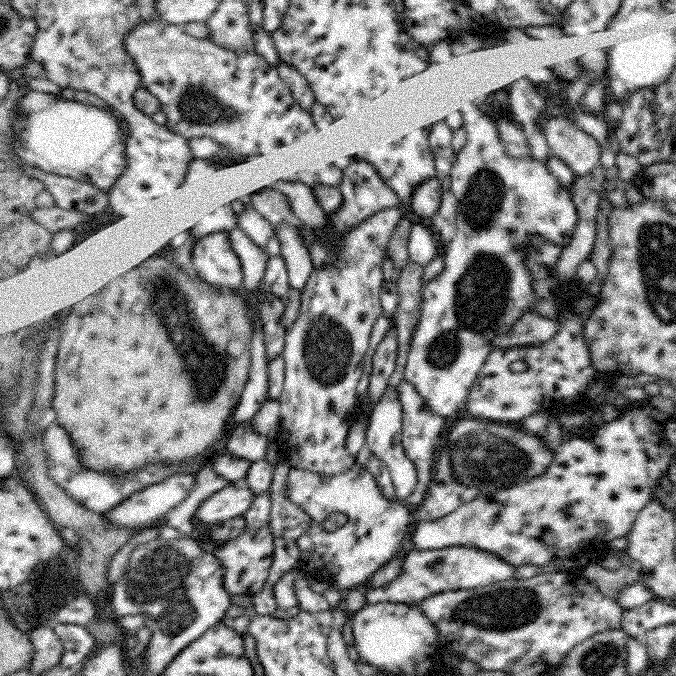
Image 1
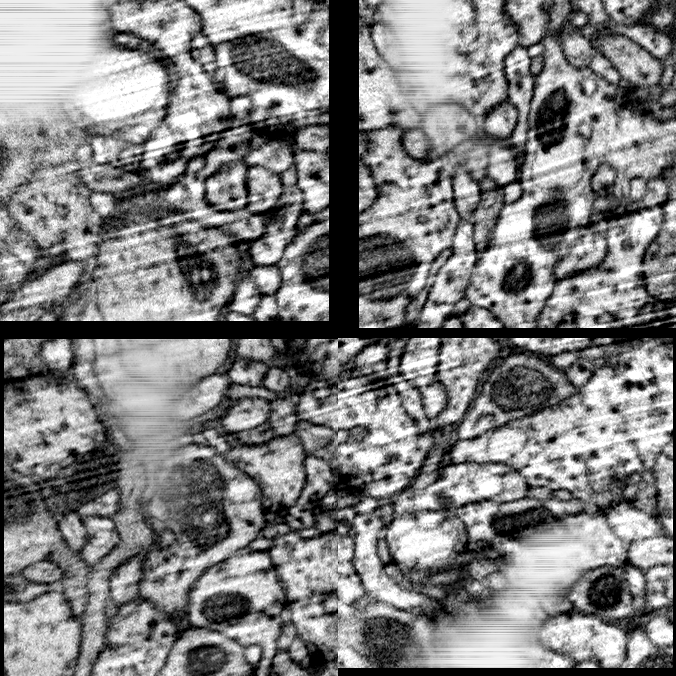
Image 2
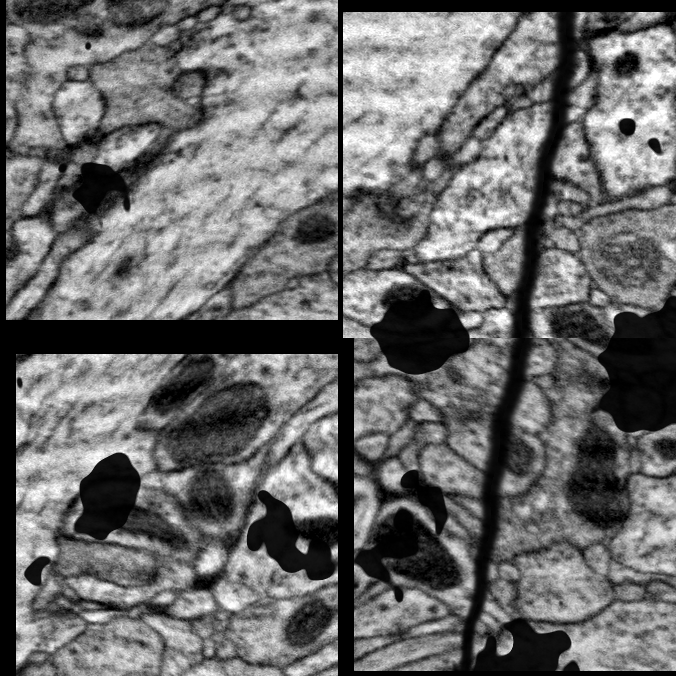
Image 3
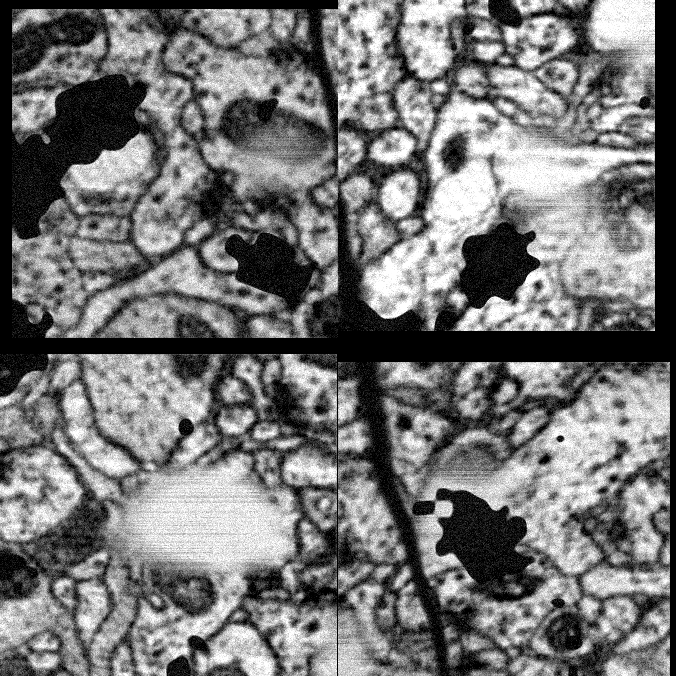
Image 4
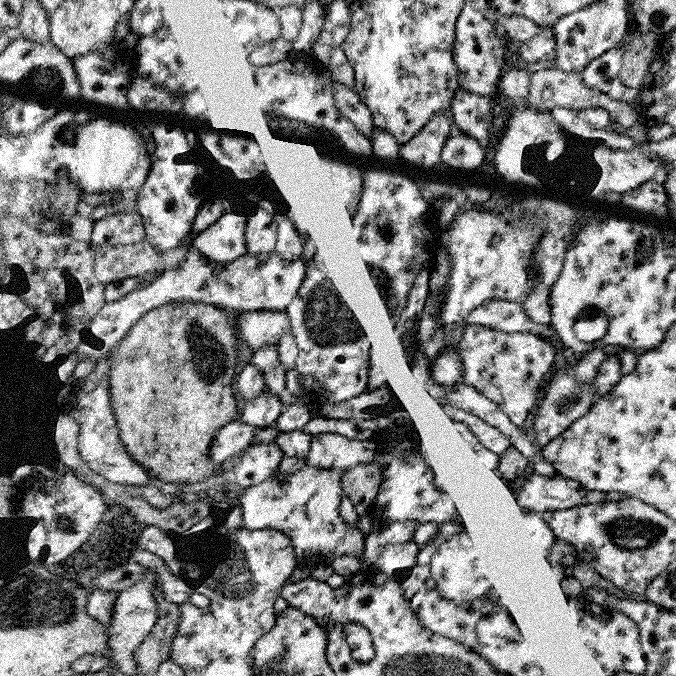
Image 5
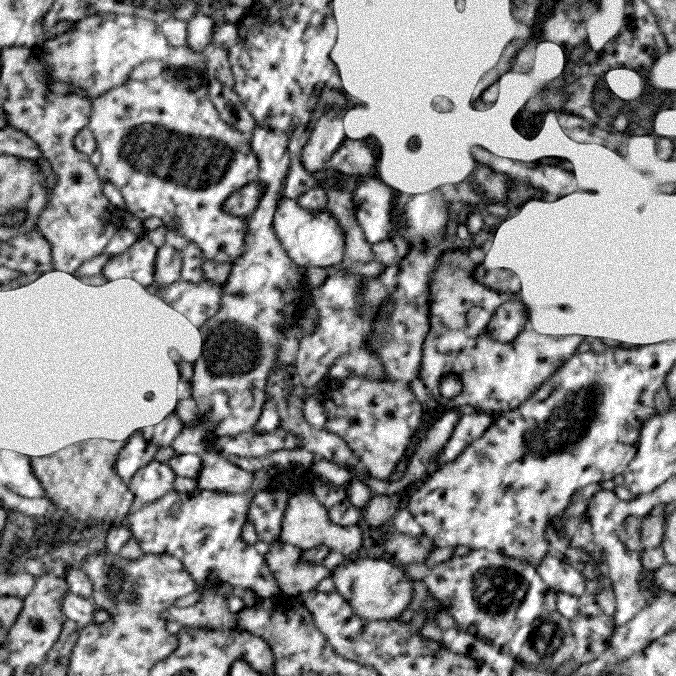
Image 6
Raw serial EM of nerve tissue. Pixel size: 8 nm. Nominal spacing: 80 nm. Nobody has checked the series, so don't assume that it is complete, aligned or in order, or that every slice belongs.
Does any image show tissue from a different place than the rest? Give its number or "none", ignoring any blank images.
3

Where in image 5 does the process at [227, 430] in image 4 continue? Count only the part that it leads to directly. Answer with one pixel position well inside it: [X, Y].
[262, 412]

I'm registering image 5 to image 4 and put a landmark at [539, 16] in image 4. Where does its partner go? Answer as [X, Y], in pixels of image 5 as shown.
[583, 11]

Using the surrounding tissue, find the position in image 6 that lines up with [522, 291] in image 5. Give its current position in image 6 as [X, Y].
[392, 348]

